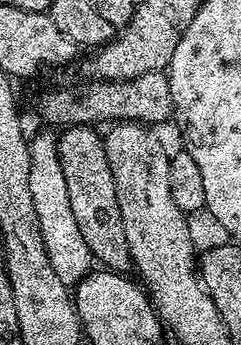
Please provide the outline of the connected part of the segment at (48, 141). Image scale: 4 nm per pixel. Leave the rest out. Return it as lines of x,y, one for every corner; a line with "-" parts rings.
42,128
36,137
29,141
30,162
30,196
38,215
39,231
42,232
43,243
46,244
47,256
51,267
57,273
64,286
75,287
81,279
88,276
94,264
92,253
86,247
82,232
75,223
74,212
70,207
70,196
67,195
66,176
63,175
59,139
57,133
50,128

